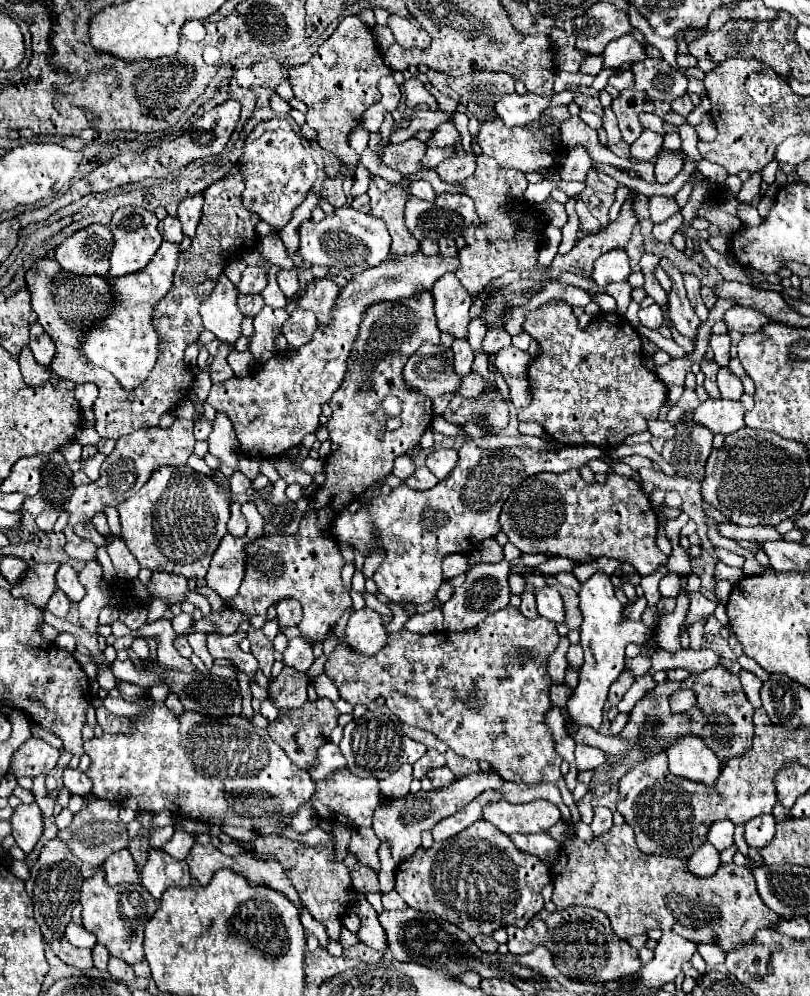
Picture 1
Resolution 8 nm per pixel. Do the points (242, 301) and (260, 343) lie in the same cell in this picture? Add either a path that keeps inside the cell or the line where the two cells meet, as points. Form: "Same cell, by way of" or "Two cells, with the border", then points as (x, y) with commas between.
Two cells, with the border (254, 319), (255, 316), (257, 316), (257, 314), (259, 314), (259, 312), (261, 311), (261, 308), (263, 308), (263, 306), (266, 305)

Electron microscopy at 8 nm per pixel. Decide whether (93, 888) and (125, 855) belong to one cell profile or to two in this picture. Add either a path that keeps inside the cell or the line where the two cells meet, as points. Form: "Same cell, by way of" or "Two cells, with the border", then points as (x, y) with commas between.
Two cells, with the border (100, 867), (100, 869), (104, 872), (105, 882), (107, 882), (107, 884), (110, 884), (111, 886), (118, 886), (119, 884), (124, 883), (140, 883)

